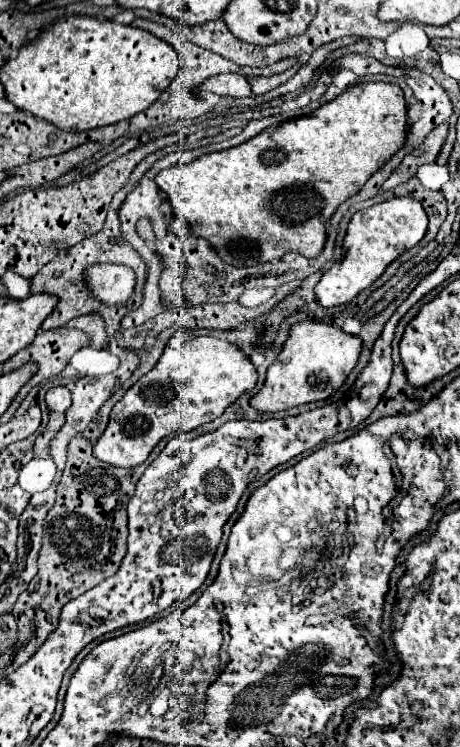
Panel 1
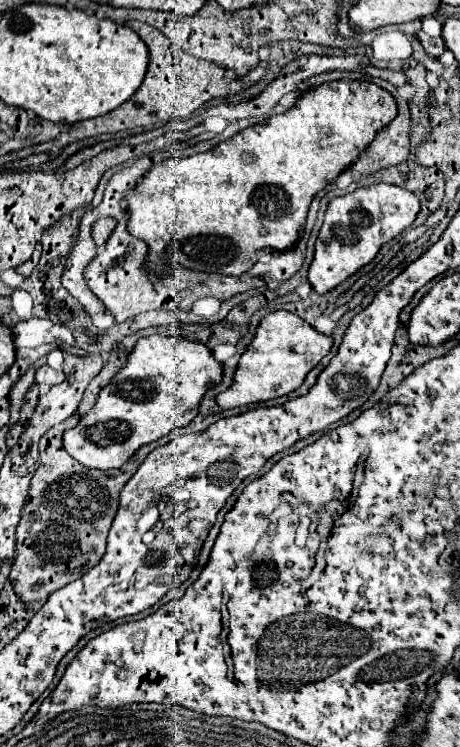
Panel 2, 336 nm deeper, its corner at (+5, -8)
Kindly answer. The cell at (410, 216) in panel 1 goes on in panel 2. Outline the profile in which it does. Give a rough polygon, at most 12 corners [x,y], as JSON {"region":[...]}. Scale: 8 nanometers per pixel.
{"region":[[392,184],[332,198],[308,272],[326,294],[412,226]]}

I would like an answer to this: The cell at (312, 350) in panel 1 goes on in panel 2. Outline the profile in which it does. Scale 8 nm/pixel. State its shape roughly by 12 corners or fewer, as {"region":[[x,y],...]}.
{"region":[[292,312],[260,320],[220,408],[298,390],[334,344]]}

